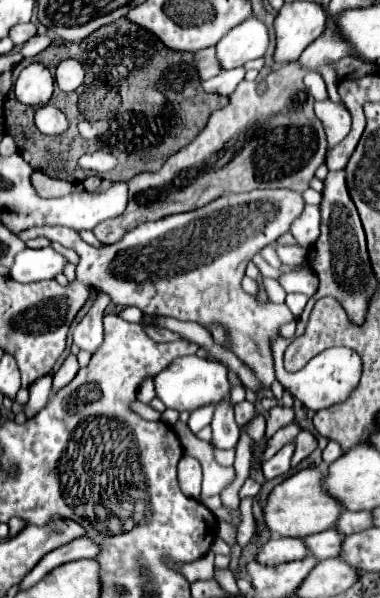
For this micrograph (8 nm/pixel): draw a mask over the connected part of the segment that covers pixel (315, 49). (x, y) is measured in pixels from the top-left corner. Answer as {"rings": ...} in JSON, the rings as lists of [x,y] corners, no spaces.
{"rings":[[[332,28],[324,30],[320,38],[316,38],[300,56],[300,64],[310,68],[310,70],[316,70],[322,74],[324,82],[326,82],[326,88],[328,96],[332,102],[344,106],[340,95],[338,94],[338,80],[334,70],[328,68],[326,64],[328,62],[334,62],[334,60],[340,60],[344,56],[348,56],[348,44],[338,36],[334,34]]]}

